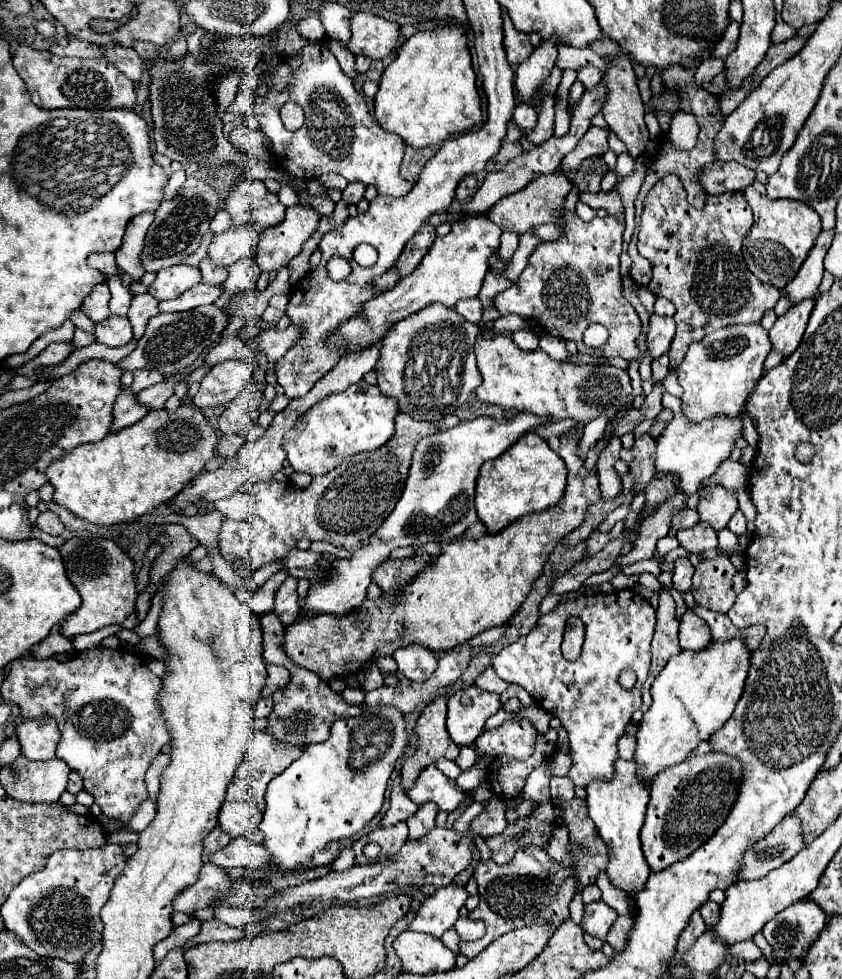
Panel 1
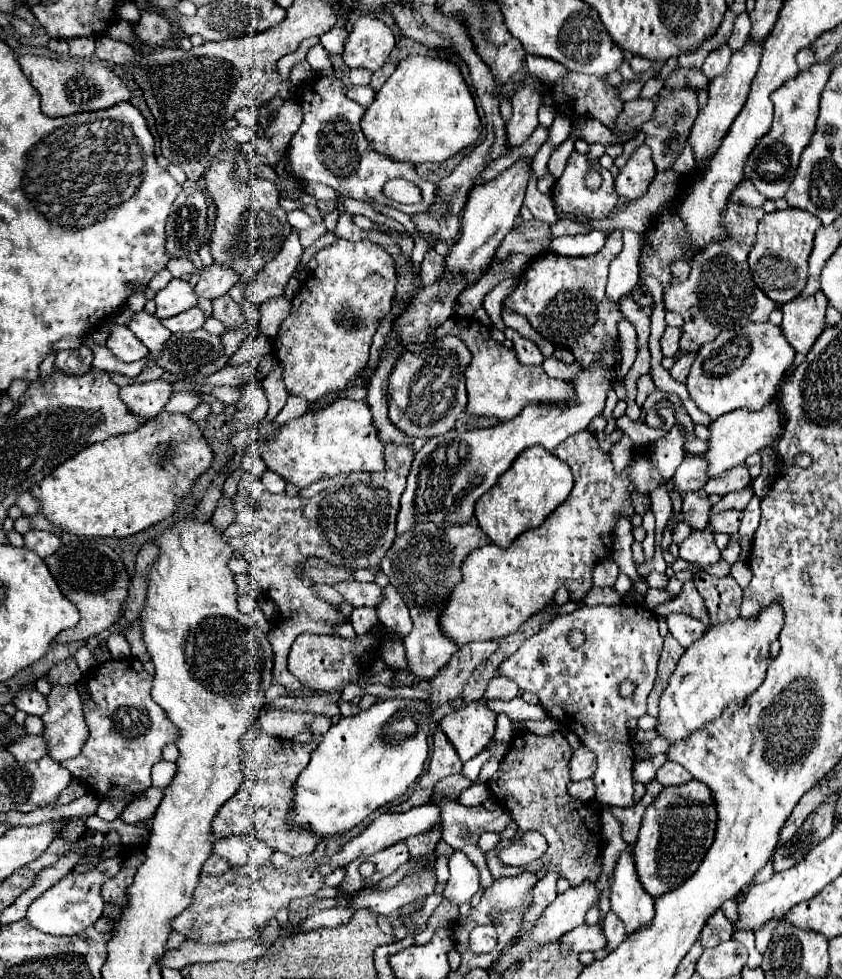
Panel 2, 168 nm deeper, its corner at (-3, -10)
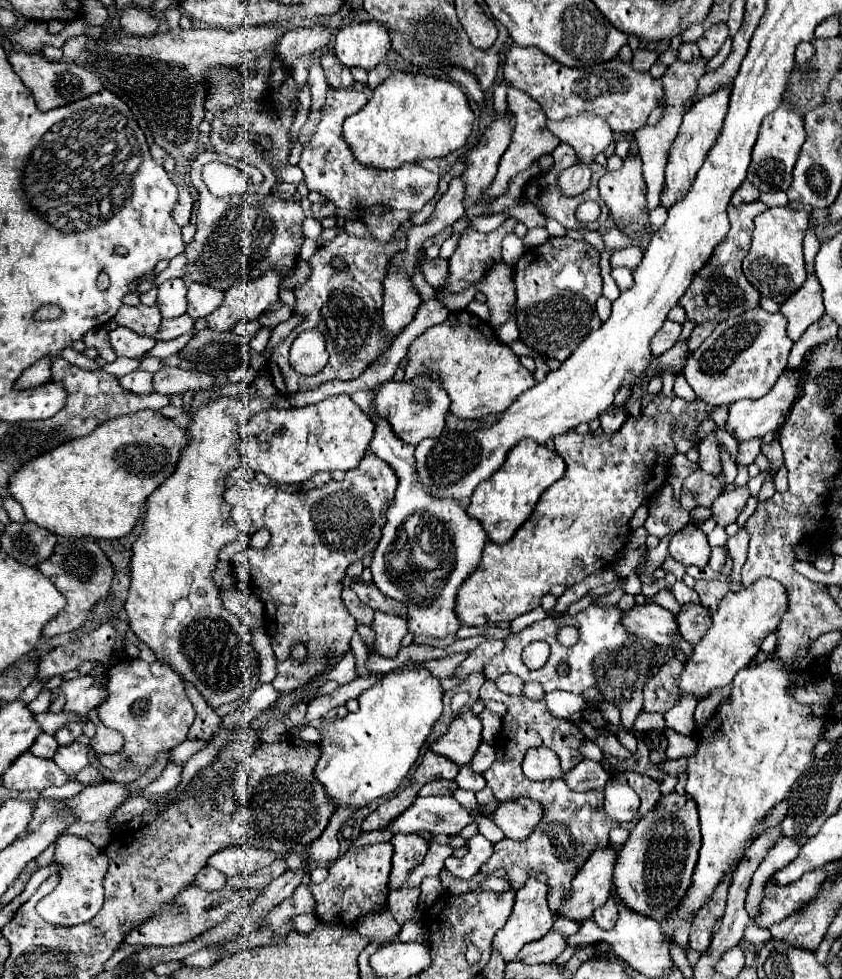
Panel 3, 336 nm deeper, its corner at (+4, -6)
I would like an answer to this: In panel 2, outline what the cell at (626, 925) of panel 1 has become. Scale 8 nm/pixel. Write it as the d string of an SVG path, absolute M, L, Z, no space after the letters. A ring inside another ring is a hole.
M610 911L610 913L606 915L602 927L604 927L604 935L606 935L606 939L608 939L608 947L610 947L610 949L616 949L616 947L624 941L624 937L626 937L626 929L624 929L622 921Z

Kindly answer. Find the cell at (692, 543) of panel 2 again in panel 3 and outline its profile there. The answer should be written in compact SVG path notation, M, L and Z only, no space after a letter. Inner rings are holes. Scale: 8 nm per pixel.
M689 525L683 531L675 533L669 541L669 555L675 561L683 563L685 567L687 565L705 567L709 561L709 553L711 553L711 547L707 543L707 537L695 525Z

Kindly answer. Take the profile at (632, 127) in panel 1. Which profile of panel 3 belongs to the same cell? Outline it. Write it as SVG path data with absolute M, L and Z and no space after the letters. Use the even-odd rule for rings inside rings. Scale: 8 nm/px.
M627 155L625 161L623 161L623 167L619 171L605 173L599 179L599 193L601 193L601 199L607 203L611 215L615 219L615 227L619 231L623 231L627 237L641 239L641 237L653 233L649 219L647 219L649 217L647 201L645 201L647 189L645 189L645 181L643 181L643 175L641 175L641 159L639 157Z

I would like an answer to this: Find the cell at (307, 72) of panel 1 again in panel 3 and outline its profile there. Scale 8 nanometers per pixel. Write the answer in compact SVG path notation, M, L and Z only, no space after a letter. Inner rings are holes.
M329 89L327 91L327 107L323 111L323 119L317 125L313 141L303 149L299 167L305 173L305 183L311 191L327 197L339 209L365 209L373 205L383 205L389 209L405 209L405 211L421 211L427 201L431 201L437 193L439 175L423 169L417 163L405 163L393 171L381 171L373 167L365 167L353 159L349 145L341 139L343 121L357 113L367 103L367 95L361 91L349 89Z

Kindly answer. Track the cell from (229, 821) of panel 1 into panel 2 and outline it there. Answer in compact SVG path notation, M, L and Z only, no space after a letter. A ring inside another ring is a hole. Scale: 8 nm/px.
M234 835L234 837L222 837L214 843L214 853L224 857L232 867L244 867L244 865L266 865L270 863L272 849L256 837L248 835Z

